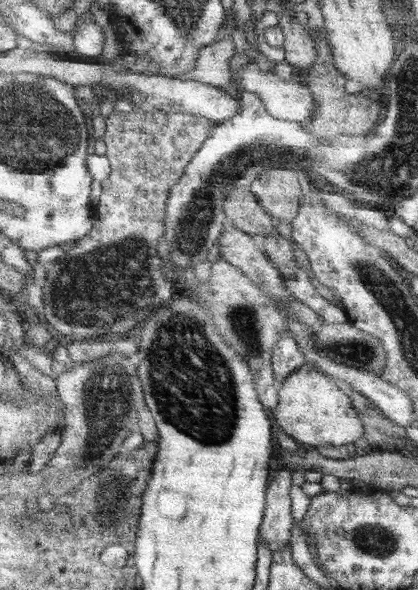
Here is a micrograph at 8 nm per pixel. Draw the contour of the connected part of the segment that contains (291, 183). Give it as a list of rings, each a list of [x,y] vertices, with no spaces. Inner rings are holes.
[[[269,169],[249,190],[273,219],[290,224],[298,215],[299,199],[305,195],[292,169]]]

